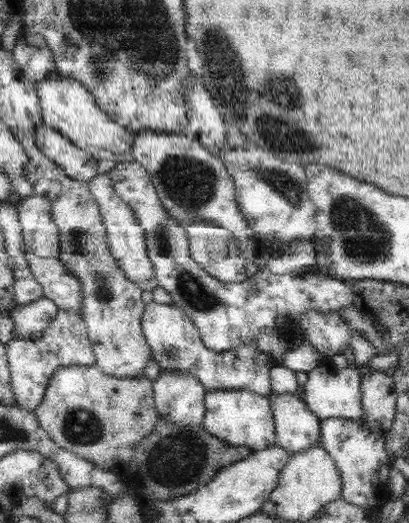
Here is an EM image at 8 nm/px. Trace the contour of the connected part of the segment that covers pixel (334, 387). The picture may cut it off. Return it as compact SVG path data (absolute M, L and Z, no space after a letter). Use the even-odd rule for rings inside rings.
M325 360L315 370L307 374L304 384L304 401L310 409L322 419L346 418L347 420L363 420L364 412L361 403L361 379L355 369L350 367L339 368L330 360Z

